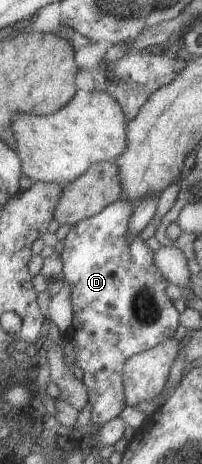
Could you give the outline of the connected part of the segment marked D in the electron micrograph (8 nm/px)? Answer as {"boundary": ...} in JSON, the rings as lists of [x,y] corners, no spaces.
{"boundary":[[[120,199],[96,216],[73,225],[64,238],[64,251],[61,253],[65,280],[72,289],[70,300],[74,311],[67,339],[75,345],[75,366],[85,372],[84,382],[89,388],[92,412],[90,420],[96,425],[109,423],[126,408],[125,364],[129,358],[172,338],[178,326],[178,312],[164,292],[167,280],[152,260],[152,252],[144,244],[142,236],[134,234],[131,229],[131,218],[138,202]]]}

